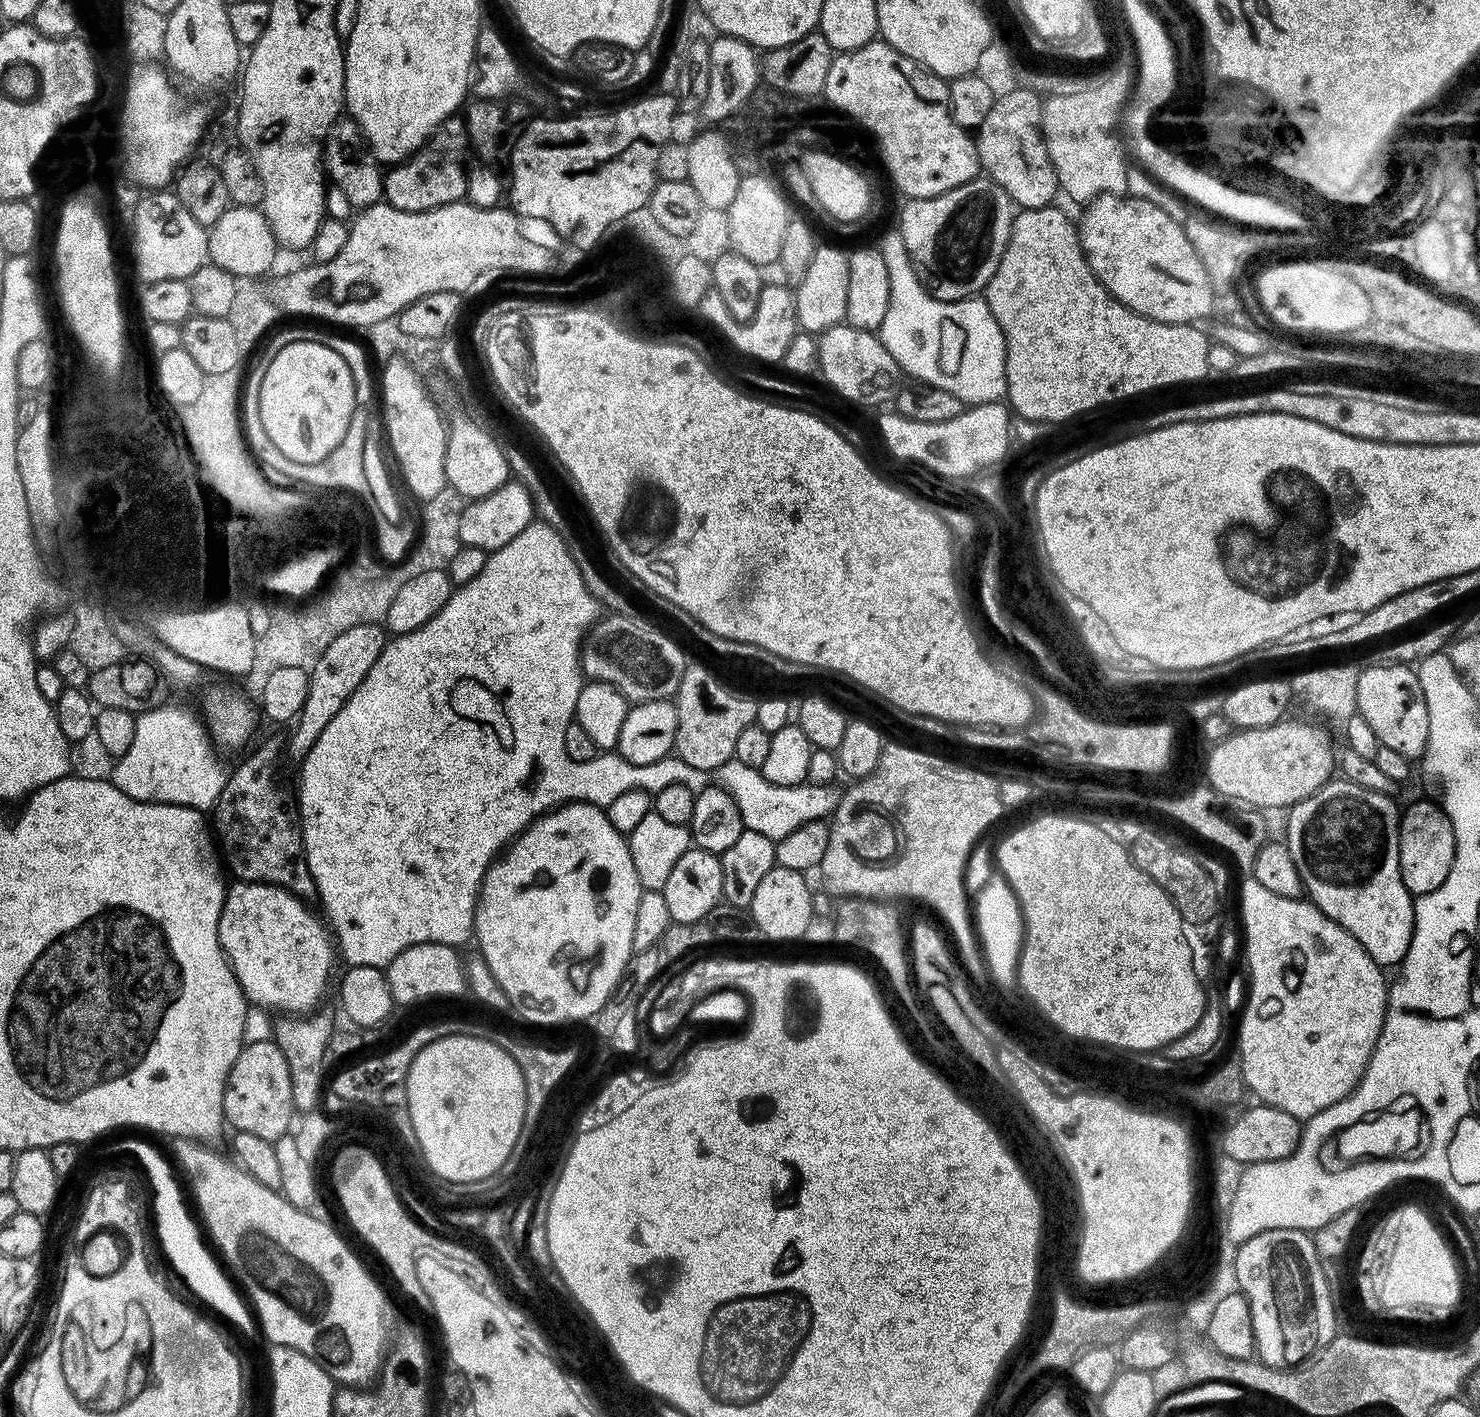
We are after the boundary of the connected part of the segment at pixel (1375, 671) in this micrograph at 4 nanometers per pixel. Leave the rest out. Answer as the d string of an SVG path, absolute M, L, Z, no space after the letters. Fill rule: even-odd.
M1372 664L1368 669L1364 668L1357 678L1356 711L1359 716L1366 718L1366 723L1370 725L1370 730L1374 730L1382 748L1398 750L1398 754L1402 754L1409 762L1419 761L1423 757L1430 734L1430 714L1426 710L1426 698L1422 694L1420 677L1409 665Z

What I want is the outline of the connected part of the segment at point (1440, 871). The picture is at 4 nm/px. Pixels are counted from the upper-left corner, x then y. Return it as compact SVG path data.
M1420 800L1403 809L1400 818L1400 873L1406 890L1413 897L1430 894L1446 882L1455 853L1454 830L1439 803Z

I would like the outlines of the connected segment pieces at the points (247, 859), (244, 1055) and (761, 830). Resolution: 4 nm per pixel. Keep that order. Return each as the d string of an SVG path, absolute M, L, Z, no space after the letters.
M283 739L268 740L257 752L252 753L234 772L232 770L231 774L227 777L221 793L218 794L214 801L214 807L216 807L216 809L213 810L212 816L210 812L210 824L214 829L214 836L218 841L219 851L222 853L223 863L226 865L229 873L231 873L230 871L233 872L234 875L232 876L235 877L237 881L248 881L254 884L275 884L301 898L309 898L308 896L315 897L317 895L316 883L312 880L312 875L308 869L308 860L304 856L303 834L301 832L297 801L294 799L293 789L291 792L286 785L280 784L280 756L282 760L282 753L284 751L285 741Z
M269 1038L262 1042L254 1042L253 1045L245 1044L241 1048L238 1058L228 1075L228 1081L224 1087L224 1119L238 1132L254 1134L257 1138L266 1138L273 1142L281 1140L289 1135L294 1117L294 1105L292 1103L292 1087L290 1086L290 1066L286 1066L286 1058L282 1050L278 1050L276 1041Z
M736 759L726 761L721 768L714 773L715 783L728 791L730 798L738 806L738 810L744 819L744 827L750 830L758 830L758 834L766 834L766 838L779 842L790 834L794 834L803 824L823 821L836 807L838 799L837 793L832 793L831 787L823 788L817 784L802 783L798 786L774 786L774 782L766 782L766 778L761 774L759 768L742 766L742 762Z

